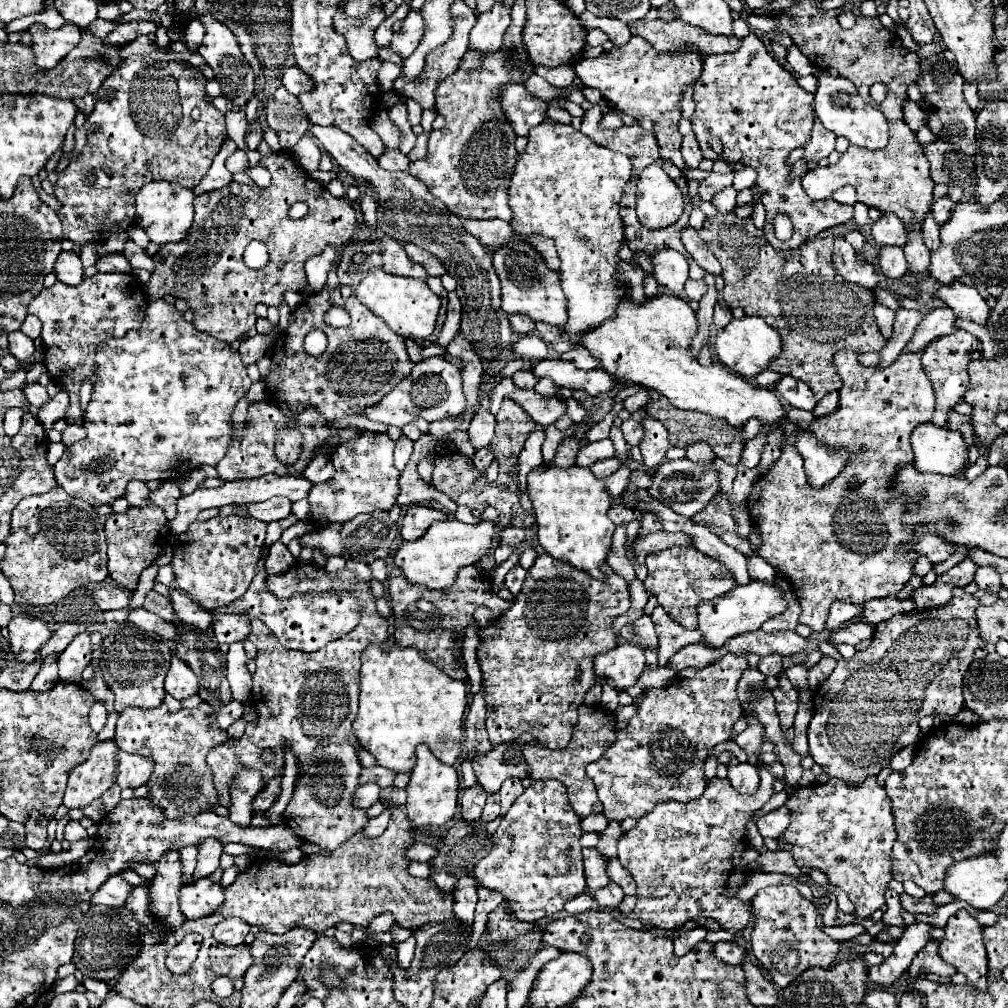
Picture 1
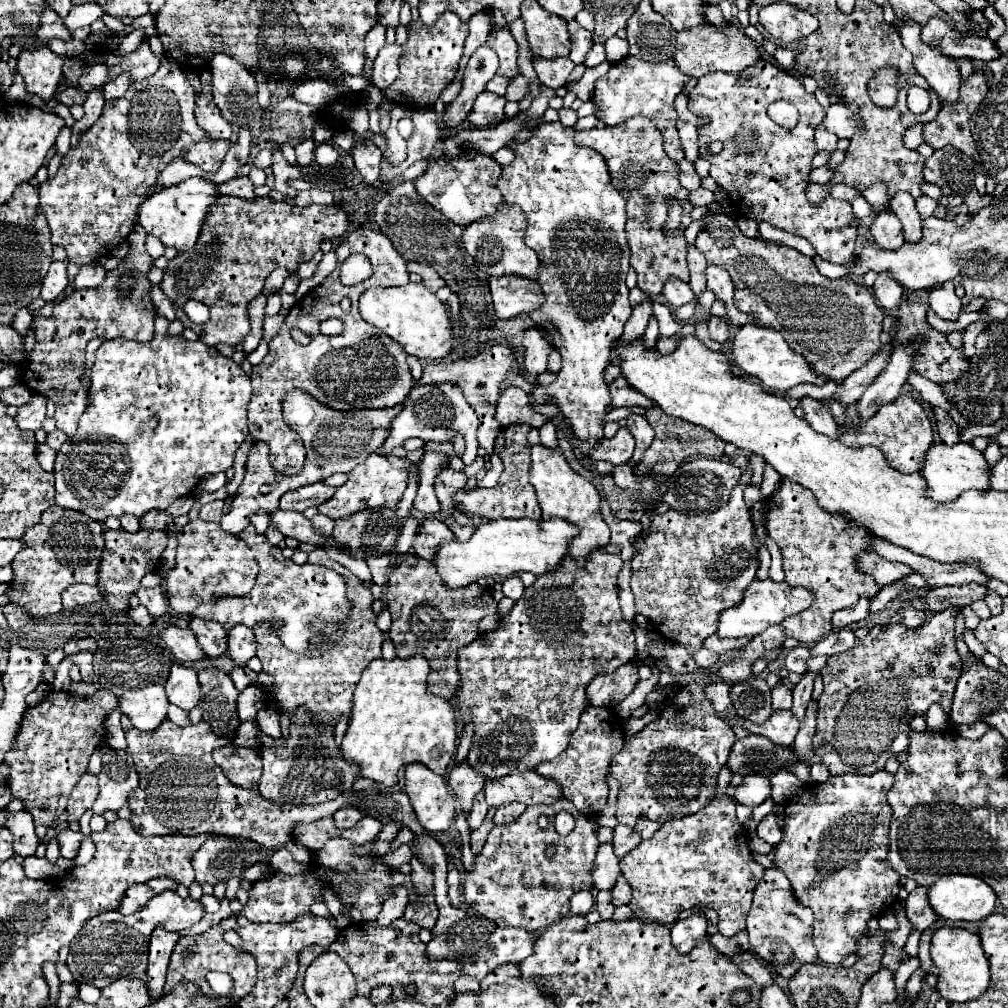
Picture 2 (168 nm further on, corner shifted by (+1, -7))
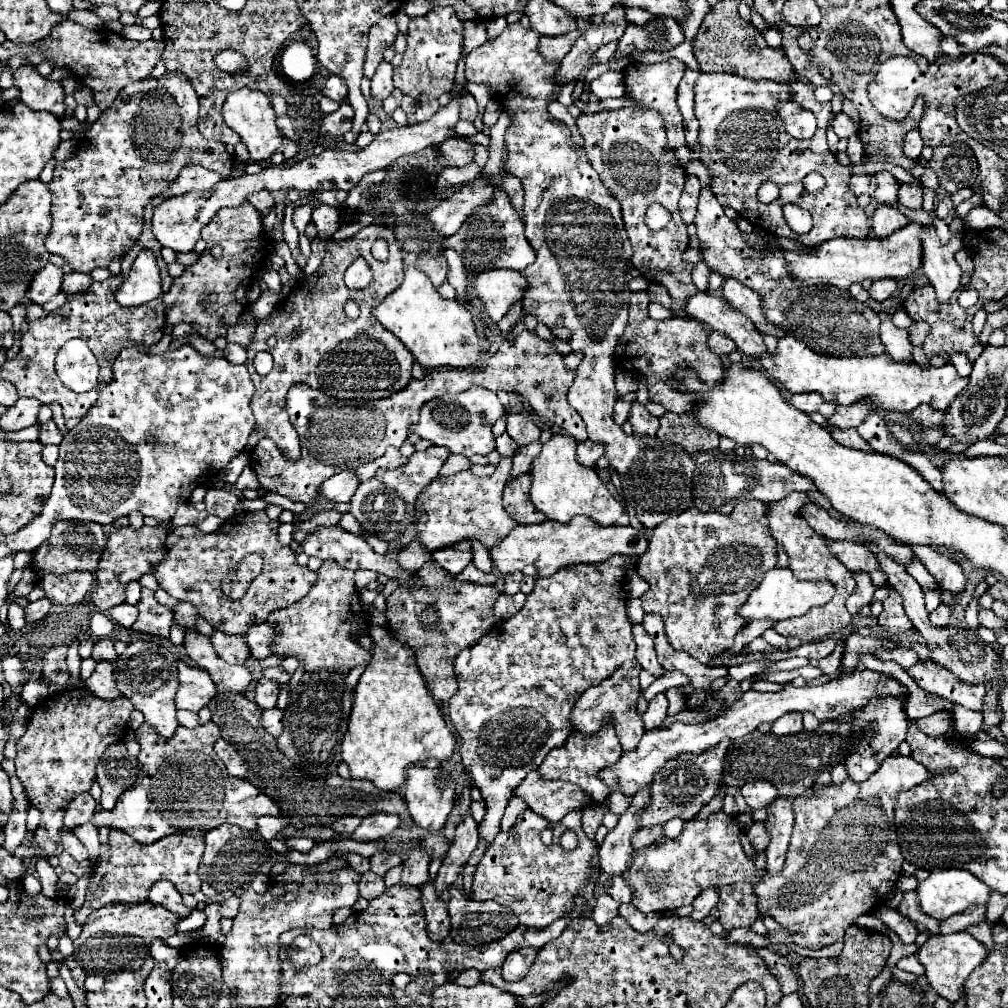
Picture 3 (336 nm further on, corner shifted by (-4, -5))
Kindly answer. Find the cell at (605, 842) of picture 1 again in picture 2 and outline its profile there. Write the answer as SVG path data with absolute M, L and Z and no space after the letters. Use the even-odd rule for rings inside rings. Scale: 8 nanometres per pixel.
M618 824L616 828L614 828L614 852L616 852L616 856L618 858L622 858L622 856L626 856L630 850L634 850L638 844L642 842L642 838L638 836L638 832L636 830L632 830L632 828L628 828L628 826L622 826L622 824Z

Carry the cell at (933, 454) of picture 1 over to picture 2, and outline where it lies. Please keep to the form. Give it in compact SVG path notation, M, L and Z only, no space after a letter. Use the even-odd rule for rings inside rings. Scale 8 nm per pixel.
M932 444L926 454L926 462L924 462L924 468L920 470L920 474L928 482L928 496L936 502L946 504L946 502L954 502L962 492L972 490L972 488L990 490L992 470L990 470L988 462L984 460L984 454L978 452L970 444L954 444L954 446Z

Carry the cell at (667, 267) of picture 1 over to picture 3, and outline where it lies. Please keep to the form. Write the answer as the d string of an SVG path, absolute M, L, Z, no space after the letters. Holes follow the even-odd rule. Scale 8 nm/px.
M697 292L687 300L685 312L689 318L695 318L699 322L709 324L715 330L725 332L747 356L761 356L763 352L767 352L763 338L759 330L753 326L753 322L739 314L735 308L731 308L719 296L713 296L709 292Z

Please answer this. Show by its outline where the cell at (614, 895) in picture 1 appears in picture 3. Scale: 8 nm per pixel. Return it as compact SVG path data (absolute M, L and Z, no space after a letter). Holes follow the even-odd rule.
M601 894L597 898L597 906L593 910L593 920L597 924L607 924L617 916L617 908L619 908L619 902L615 902L609 894Z

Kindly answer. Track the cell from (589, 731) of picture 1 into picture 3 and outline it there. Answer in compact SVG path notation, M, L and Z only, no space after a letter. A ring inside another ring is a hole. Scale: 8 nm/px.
M605 726L603 730L599 730L597 734L591 734L591 736L583 736L579 732L573 732L563 746L553 748L545 756L545 760L537 768L537 772L543 778L573 782L573 784L581 786L581 790L585 790L589 794L593 804L601 804L601 802L607 800L609 790L607 790L607 784L599 778L599 770L605 770L607 766L613 766L621 758L621 754L623 754L623 750L619 746L619 738L615 734L615 728L611 728L611 726Z

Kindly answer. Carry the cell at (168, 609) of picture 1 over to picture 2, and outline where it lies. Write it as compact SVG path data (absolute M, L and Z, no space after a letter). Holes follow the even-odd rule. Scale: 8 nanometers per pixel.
M138 606L138 608L128 608L126 616L130 618L130 622L140 624L140 626L150 626L154 624L154 620L150 620L150 612L146 612L146 608Z

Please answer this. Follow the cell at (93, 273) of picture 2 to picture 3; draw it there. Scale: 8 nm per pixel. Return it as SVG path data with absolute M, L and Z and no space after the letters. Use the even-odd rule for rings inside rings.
M71 272L71 274L65 274L63 278L63 288L67 294L73 294L73 292L85 292L89 290L93 284L93 278L89 274L81 274L81 272Z

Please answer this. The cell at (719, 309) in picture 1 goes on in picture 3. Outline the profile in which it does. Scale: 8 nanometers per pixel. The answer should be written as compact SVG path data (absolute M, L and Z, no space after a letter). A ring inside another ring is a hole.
M713 330L709 334L709 346L717 356L723 356L723 354L729 354L731 350L735 350L735 342L731 342L731 338L727 338L725 334L719 334L717 330Z

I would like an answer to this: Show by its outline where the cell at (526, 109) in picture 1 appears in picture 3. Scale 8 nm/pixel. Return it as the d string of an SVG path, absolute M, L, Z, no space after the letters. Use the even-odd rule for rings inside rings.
M467 94L463 98L463 106L461 106L461 118L467 122L474 122L475 118L479 116L479 106L471 94Z

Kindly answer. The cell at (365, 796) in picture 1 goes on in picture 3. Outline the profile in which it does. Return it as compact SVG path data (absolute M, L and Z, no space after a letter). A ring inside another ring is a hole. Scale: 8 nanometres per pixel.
M341 816L341 818L337 818L337 820L331 824L331 828L333 828L339 836L347 838L349 834L353 834L353 830L359 826L359 822L361 822L359 816Z

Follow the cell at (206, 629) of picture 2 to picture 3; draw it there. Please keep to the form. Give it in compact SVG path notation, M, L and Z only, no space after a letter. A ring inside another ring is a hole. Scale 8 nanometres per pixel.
M213 630L209 640L211 640L215 652L223 660L227 660L229 664L243 664L249 658L245 636L239 636L239 634L231 636L231 634L223 634L219 630Z

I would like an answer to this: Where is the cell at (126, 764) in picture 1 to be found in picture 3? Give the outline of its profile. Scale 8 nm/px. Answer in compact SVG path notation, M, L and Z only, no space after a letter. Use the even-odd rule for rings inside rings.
M125 742L109 746L103 752L97 770L97 780L103 790L99 804L103 806L103 810L113 810L117 798L135 784L137 776L139 776L139 762L137 758L129 756Z

